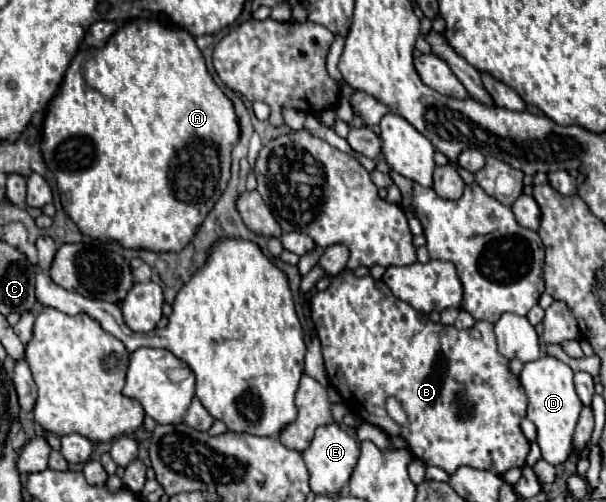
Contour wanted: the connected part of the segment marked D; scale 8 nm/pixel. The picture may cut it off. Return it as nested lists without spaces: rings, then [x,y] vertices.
[[[541,356],[539,360],[527,362],[521,370],[521,384],[527,392],[529,406],[527,406],[527,418],[537,428],[537,444],[541,448],[543,460],[547,460],[553,466],[563,464],[571,454],[571,438],[581,414],[581,400],[575,392],[573,384],[573,370],[557,360],[555,356]]]

